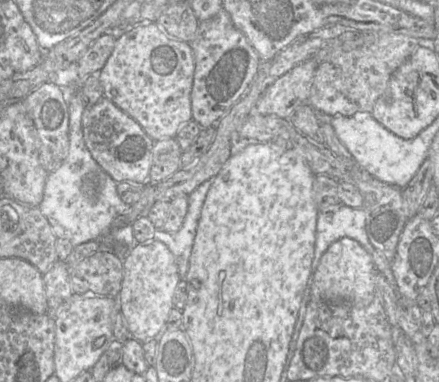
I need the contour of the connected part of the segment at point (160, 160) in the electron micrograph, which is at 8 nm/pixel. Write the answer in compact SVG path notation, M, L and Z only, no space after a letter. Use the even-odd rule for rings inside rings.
M176 138L155 141L152 149L149 181L158 183L177 172L181 167L182 153Z

